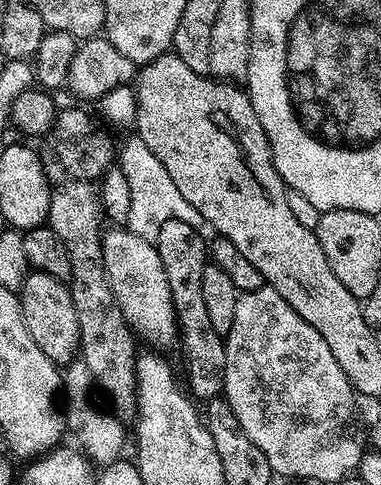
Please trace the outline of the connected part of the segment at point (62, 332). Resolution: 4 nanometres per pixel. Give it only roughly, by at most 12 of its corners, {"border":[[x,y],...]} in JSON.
{"border":[[32,270],[18,297],[34,344],[57,368],[80,348],[68,282]]}

